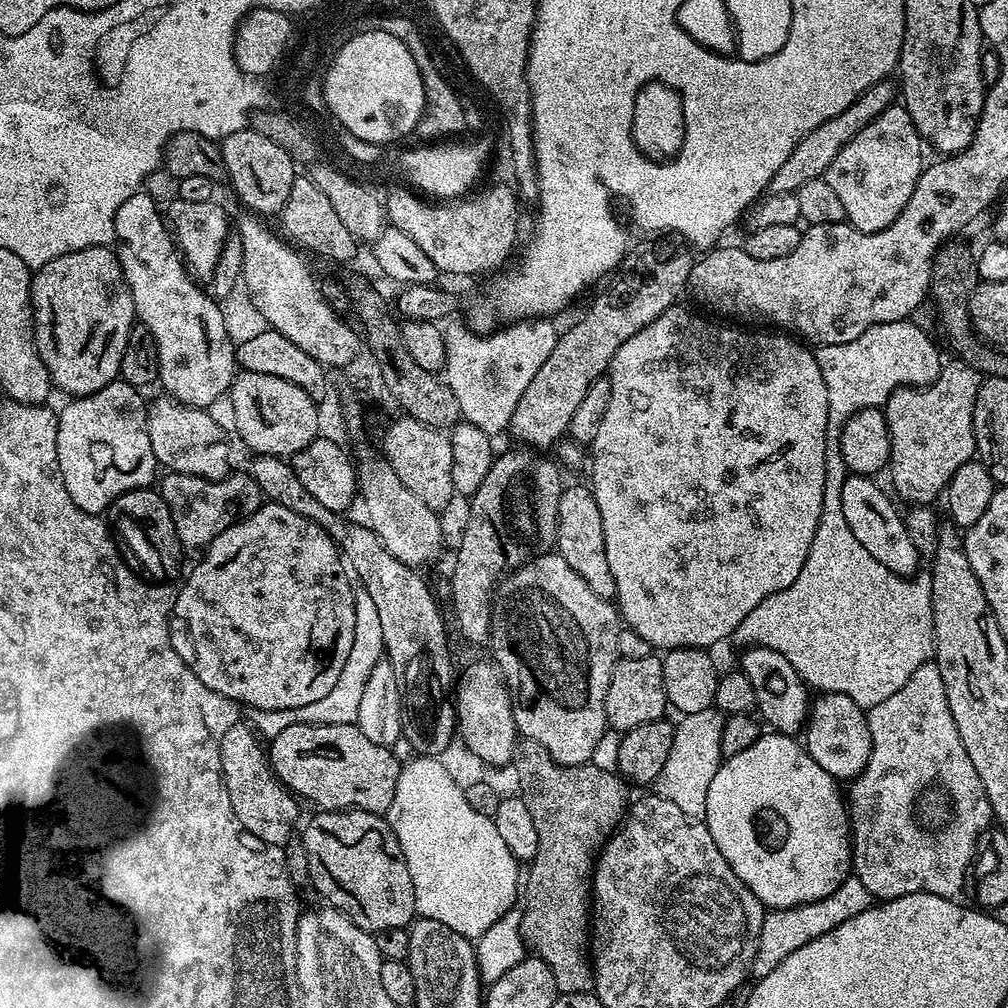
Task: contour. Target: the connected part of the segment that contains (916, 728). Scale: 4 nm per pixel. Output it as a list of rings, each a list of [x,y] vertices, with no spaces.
[[[929,662],[918,666],[918,670],[914,670],[914,674],[910,674],[910,682],[906,682],[906,686],[902,686],[902,690],[898,690],[898,694],[890,694],[890,698],[886,698],[886,702],[878,702],[878,706],[867,709],[868,725],[870,726],[870,742],[872,749],[870,750],[870,758],[866,762],[866,766],[856,779],[851,781],[846,788],[846,807],[848,810],[848,823],[852,829],[852,872],[862,882],[862,886],[866,886],[866,890],[870,890],[870,894],[877,901],[893,900],[899,896],[906,894],[918,894],[925,892],[926,894],[938,894],[939,896],[947,896],[949,898],[959,897],[959,892],[963,893],[966,888],[968,878],[968,870],[972,867],[972,855],[976,852],[976,843],[978,838],[987,832],[993,823],[992,811],[990,810],[990,800],[986,798],[986,790],[982,790],[982,782],[978,779],[978,774],[974,771],[974,765],[970,763],[970,758],[966,754],[966,746],[962,746],[962,738],[958,738],[958,726],[954,726],[954,714],[950,714],[950,702],[946,698],[946,686],[942,686],[942,674],[938,674],[938,666],[935,662]]]

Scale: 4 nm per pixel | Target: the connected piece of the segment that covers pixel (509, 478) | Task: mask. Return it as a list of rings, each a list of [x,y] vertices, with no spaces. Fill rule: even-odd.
[[[512,446],[509,452],[504,452],[493,459],[490,466],[490,474],[486,474],[482,486],[478,486],[478,490],[469,499],[470,518],[468,523],[461,530],[458,543],[456,545],[456,561],[452,564],[452,608],[456,611],[456,624],[460,627],[460,636],[468,644],[484,644],[487,645],[490,640],[492,631],[492,597],[501,580],[505,579],[509,574],[516,571],[525,564],[527,560],[532,560],[536,556],[543,556],[545,552],[553,551],[556,543],[556,531],[558,530],[558,498],[564,493],[565,485],[560,484],[560,472],[562,468],[559,463],[551,455],[545,454],[540,450],[533,450],[527,446]]]

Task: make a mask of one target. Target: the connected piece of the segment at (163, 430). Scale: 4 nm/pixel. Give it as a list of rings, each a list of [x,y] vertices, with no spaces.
[[[160,394],[156,401],[147,405],[148,410],[148,433],[150,434],[150,446],[156,455],[157,465],[163,466],[168,472],[181,472],[207,480],[223,480],[229,475],[230,467],[228,459],[229,437],[221,426],[211,418],[208,410],[202,408],[191,408],[189,404],[178,404],[173,402],[167,395]]]

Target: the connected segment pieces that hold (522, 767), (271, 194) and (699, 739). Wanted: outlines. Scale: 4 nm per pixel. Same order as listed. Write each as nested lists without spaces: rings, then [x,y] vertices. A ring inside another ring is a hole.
[[[524,738],[517,743],[516,754],[514,757],[514,769],[516,768],[516,776],[520,779],[519,795],[523,797],[526,806],[529,807],[530,815],[534,820],[534,828],[538,832],[538,848],[537,854],[526,868],[526,883],[522,888],[522,911],[524,918],[522,920],[522,930],[524,931],[524,939],[527,947],[531,949],[535,955],[546,962],[546,966],[550,966],[550,970],[556,979],[556,991],[561,995],[566,993],[586,993],[592,992],[596,986],[596,976],[592,972],[592,961],[590,959],[590,905],[592,903],[592,874],[596,870],[596,857],[599,856],[605,844],[608,843],[612,833],[620,827],[629,807],[630,807],[630,791],[629,785],[623,776],[615,771],[600,770],[598,766],[591,762],[579,764],[578,766],[566,766],[554,762],[554,758],[550,758],[550,750],[546,750],[546,746],[542,746],[542,742],[534,742],[533,740]]]
[[[249,126],[224,137],[220,153],[227,183],[236,192],[239,203],[248,207],[245,209],[249,213],[275,217],[283,210],[286,198],[290,198],[290,186],[298,175],[297,165],[286,150]]]
[[[710,707],[698,714],[685,716],[676,724],[674,746],[670,746],[666,766],[662,766],[662,774],[658,774],[654,788],[662,798],[674,802],[674,806],[680,807],[688,816],[703,818],[706,814],[706,793],[710,791],[710,782],[714,779],[714,774],[718,774],[722,763],[720,747],[722,746],[722,730],[724,729],[725,719],[725,713],[715,707]]]

